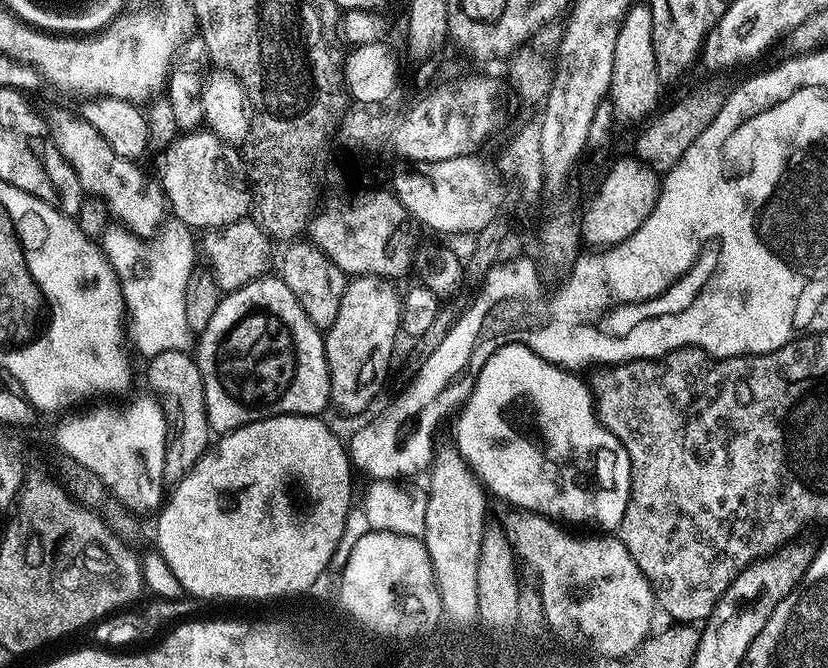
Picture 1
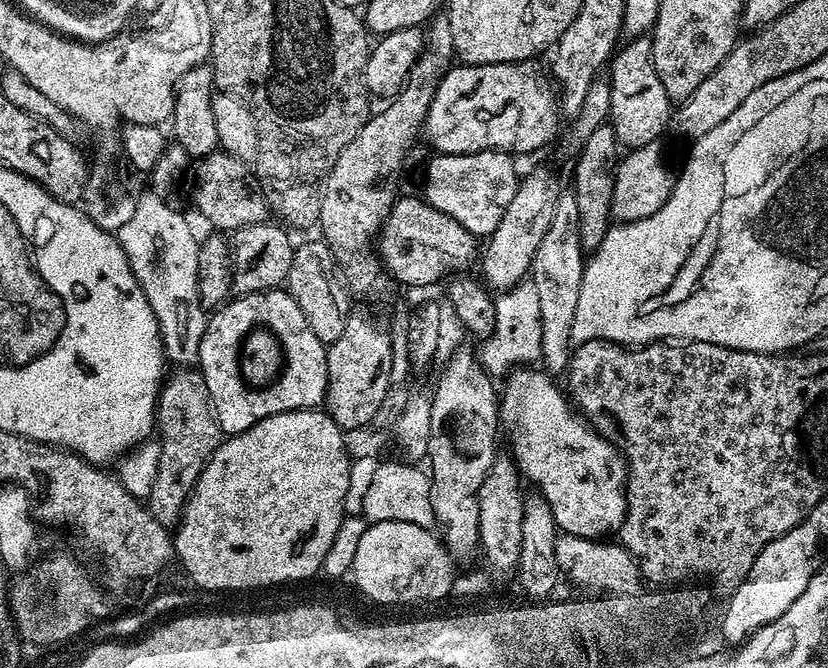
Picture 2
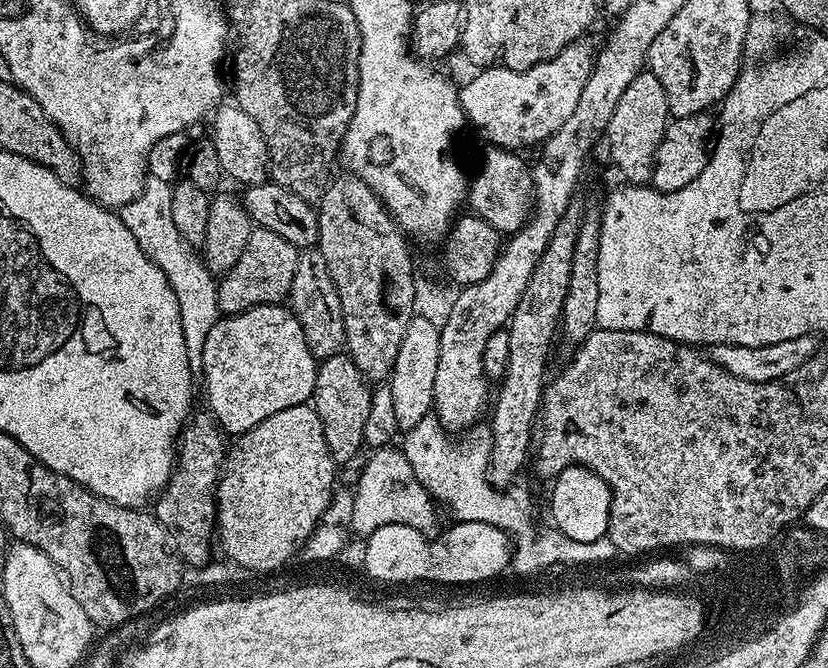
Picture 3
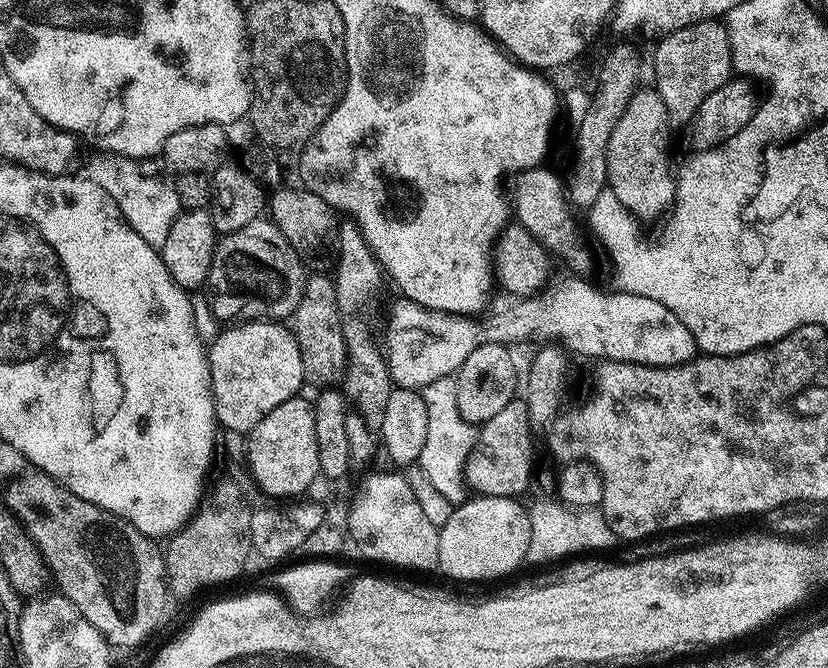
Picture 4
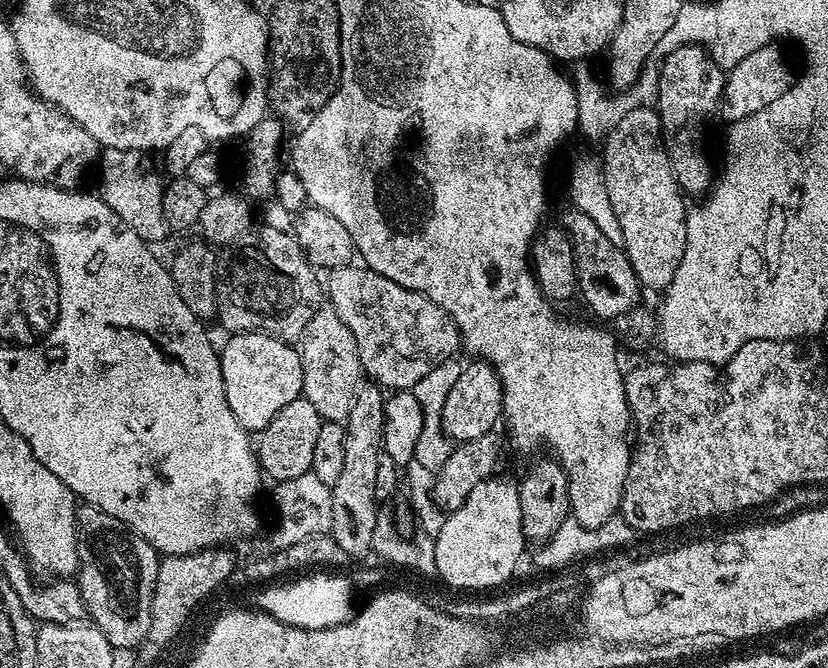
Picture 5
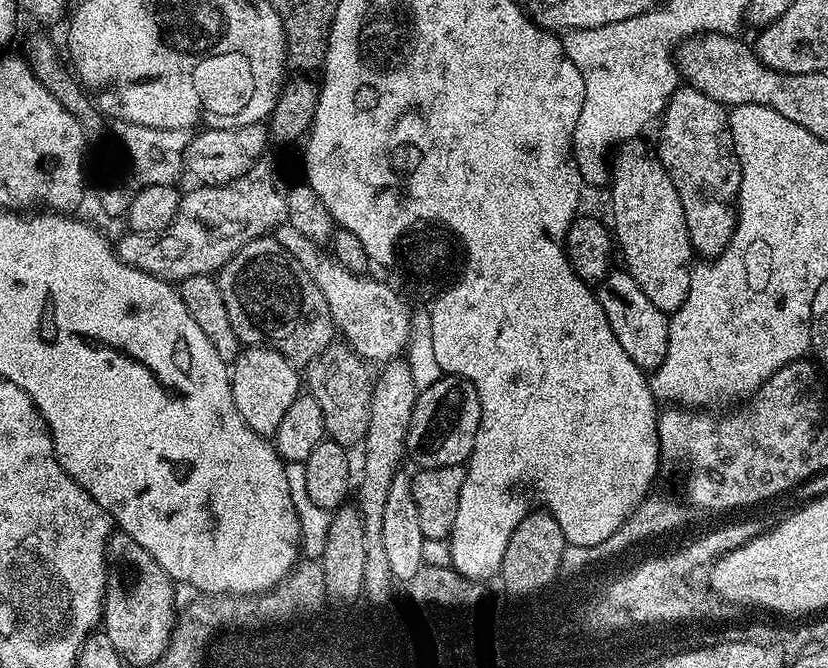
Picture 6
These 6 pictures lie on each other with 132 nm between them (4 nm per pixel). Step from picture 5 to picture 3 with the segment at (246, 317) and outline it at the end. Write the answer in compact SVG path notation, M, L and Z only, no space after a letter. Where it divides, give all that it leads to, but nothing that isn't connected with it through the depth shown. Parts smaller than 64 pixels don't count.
M253 227L250 242L246 242L246 250L242 250L242 258L238 258L229 272L219 277L216 293L221 313L224 316L237 316L239 312L254 306L287 301L288 291L294 282L294 266L298 266L299 257L298 249L286 242L286 238L278 238L274 230Z

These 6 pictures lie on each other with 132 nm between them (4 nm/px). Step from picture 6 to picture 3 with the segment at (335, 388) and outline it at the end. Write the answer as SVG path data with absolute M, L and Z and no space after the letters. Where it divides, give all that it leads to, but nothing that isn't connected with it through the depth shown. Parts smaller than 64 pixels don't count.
M313 246L300 252L298 266L294 266L294 282L288 291L287 303L298 318L298 326L302 326L310 354L317 361L339 356L345 351L346 326L342 322L342 302L338 298L334 278L330 278L330 266L326 266L326 258L322 258L319 247Z

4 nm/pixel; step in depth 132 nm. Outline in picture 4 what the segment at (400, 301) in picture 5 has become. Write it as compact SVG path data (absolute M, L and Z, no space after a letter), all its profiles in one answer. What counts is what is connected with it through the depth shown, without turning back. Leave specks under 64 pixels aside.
M401 301L396 322L402 330L412 330L410 347L402 346L389 353L389 368L393 383L400 388L423 390L428 384L440 378L454 376L471 351L483 343L476 340L476 326L479 319L461 313L428 309L412 301Z

